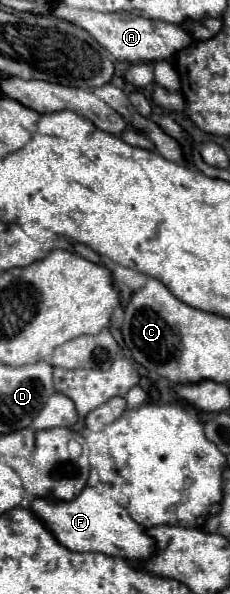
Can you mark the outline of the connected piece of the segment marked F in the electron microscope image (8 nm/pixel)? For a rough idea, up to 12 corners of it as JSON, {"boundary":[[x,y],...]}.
{"boundary":[[85,487],[31,511],[71,551],[145,563],[155,539]]}

